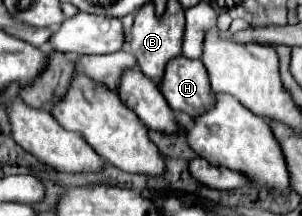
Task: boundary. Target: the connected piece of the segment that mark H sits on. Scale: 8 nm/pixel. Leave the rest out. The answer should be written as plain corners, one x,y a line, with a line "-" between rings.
183,55
167,63
159,91
173,111
183,111
191,117
209,109
209,93
213,93
205,65
199,59
187,59

